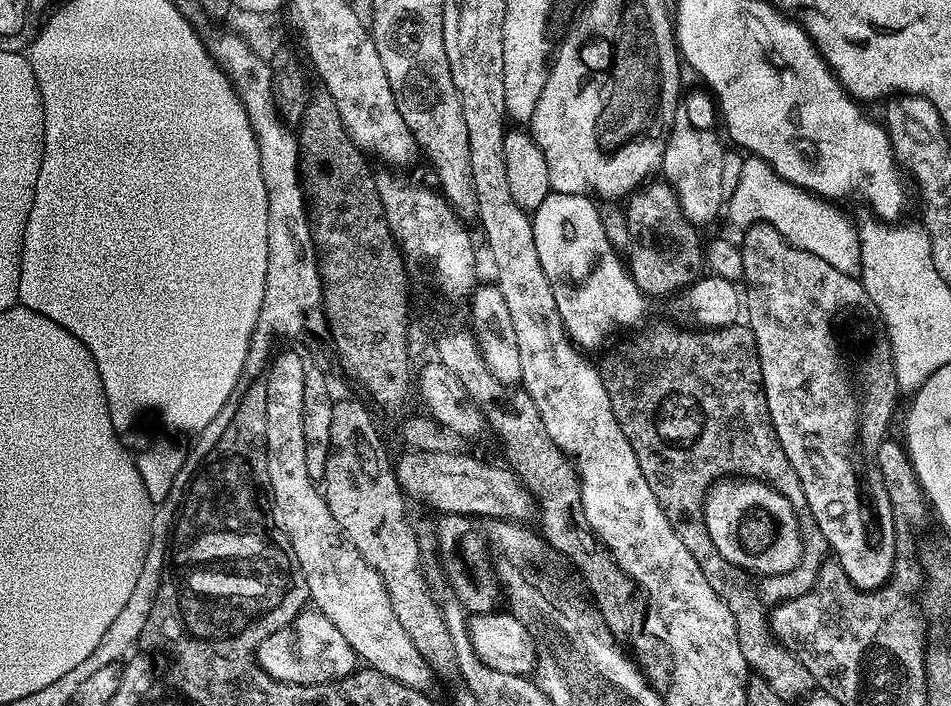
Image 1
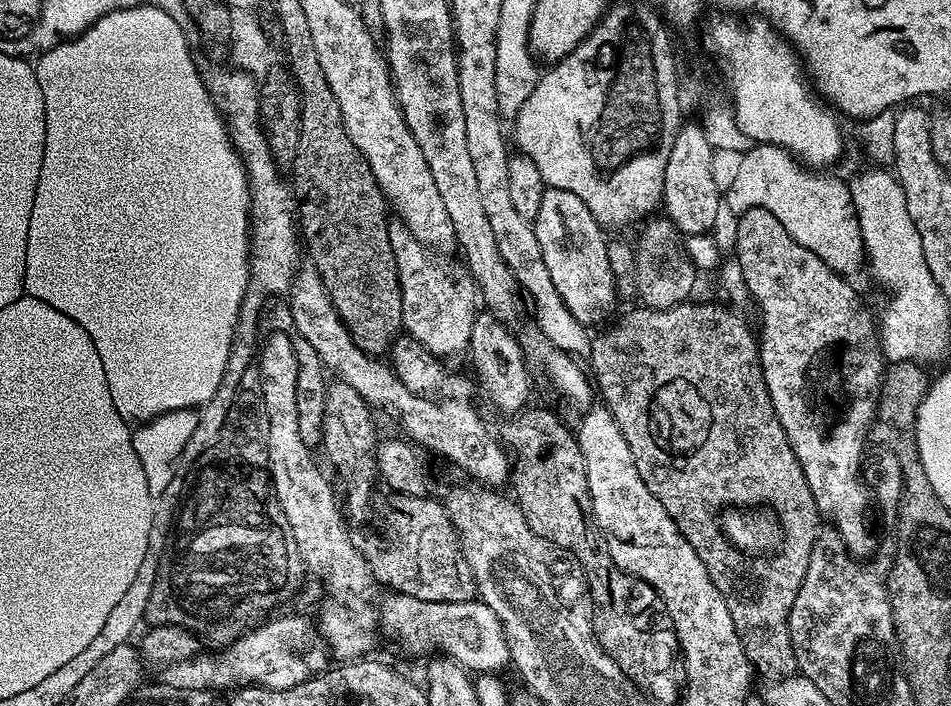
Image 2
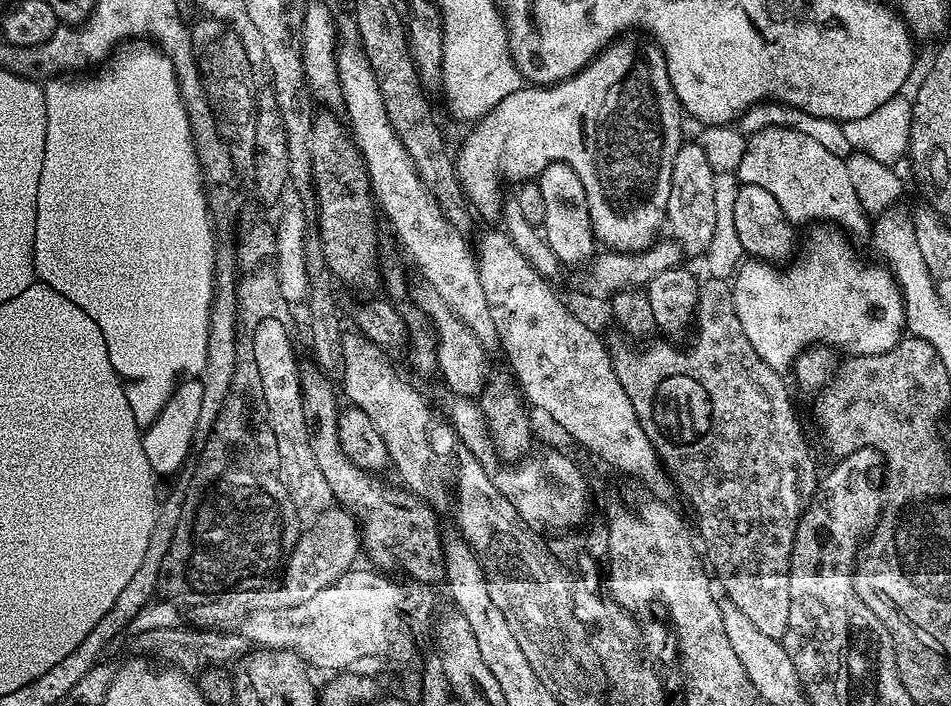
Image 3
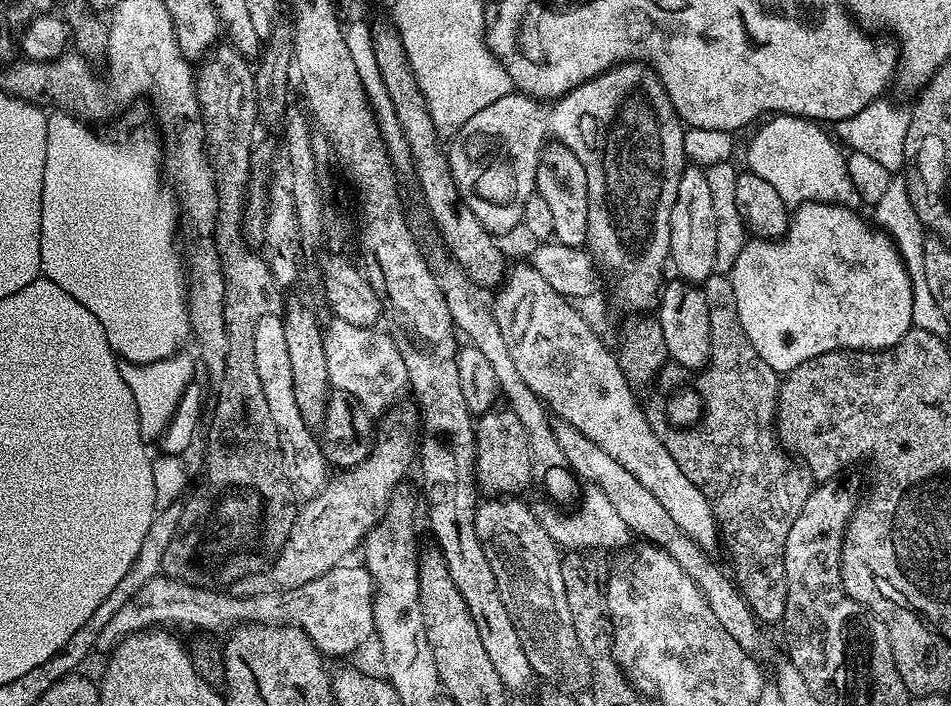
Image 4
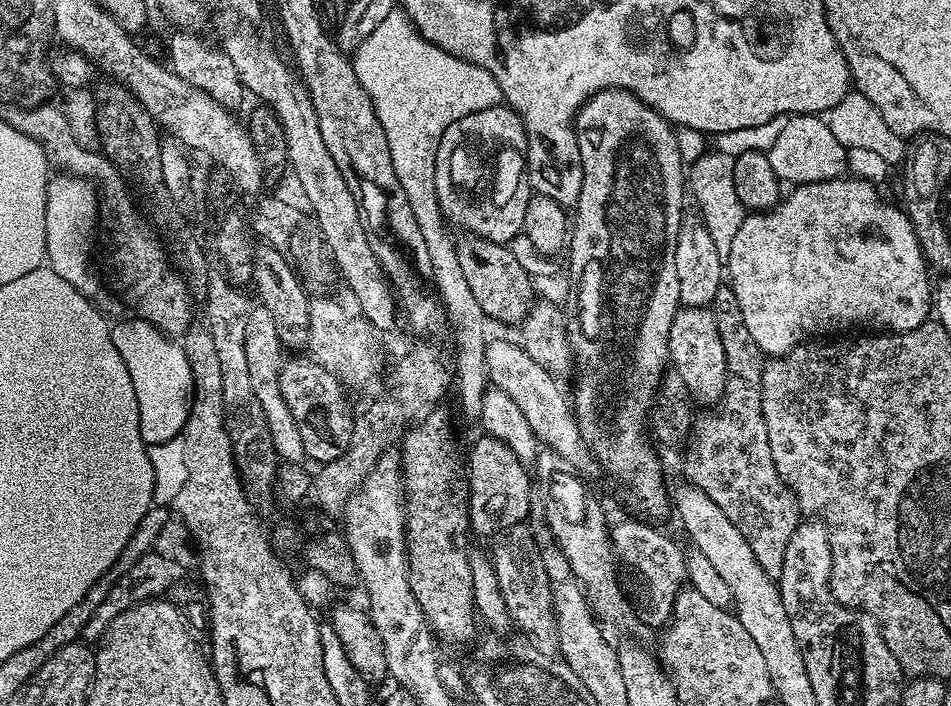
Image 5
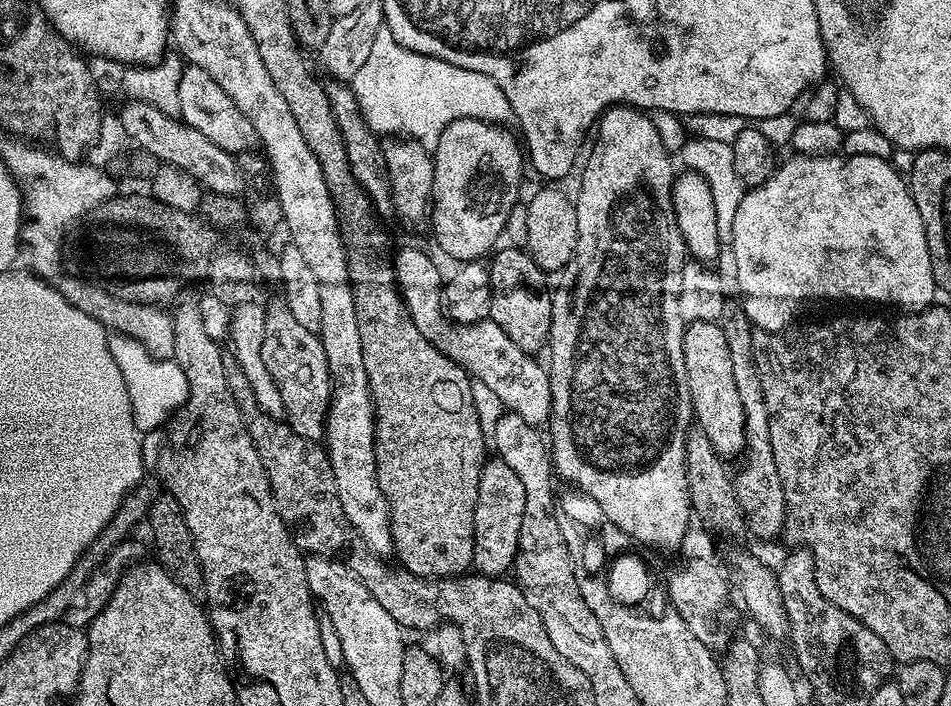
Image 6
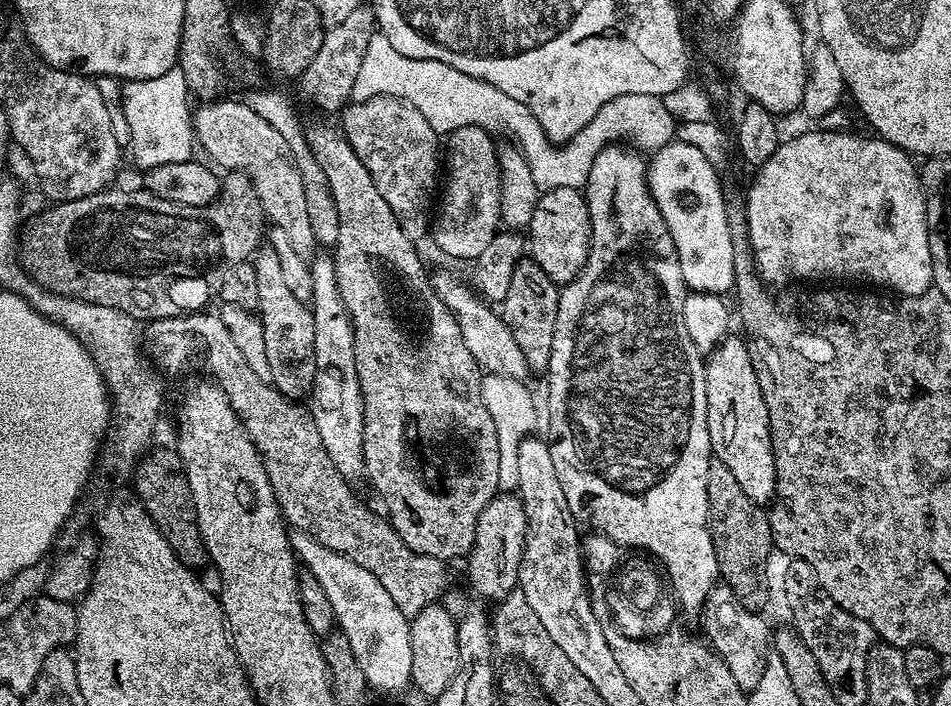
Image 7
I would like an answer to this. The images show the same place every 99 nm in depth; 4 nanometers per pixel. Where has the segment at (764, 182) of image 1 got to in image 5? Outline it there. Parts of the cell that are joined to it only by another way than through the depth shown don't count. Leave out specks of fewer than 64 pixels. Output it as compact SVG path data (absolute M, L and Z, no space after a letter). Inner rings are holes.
M797 113L788 117L777 141L767 153L776 176L785 183L812 184L814 181L834 180L847 173L847 149L835 138L825 119L815 113Z

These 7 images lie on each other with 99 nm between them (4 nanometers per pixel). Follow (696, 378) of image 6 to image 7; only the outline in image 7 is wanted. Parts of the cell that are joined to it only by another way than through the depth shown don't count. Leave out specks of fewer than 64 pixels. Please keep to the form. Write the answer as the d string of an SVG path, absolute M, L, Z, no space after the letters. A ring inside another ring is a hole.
M729 334L717 348L713 348L711 352L707 353L704 373L706 374L708 429L710 430L713 457L722 461L726 470L730 470L730 474L734 474L734 478L738 481L738 486L742 486L746 498L750 498L755 504L761 506L771 505L776 495L776 463L772 453L770 418L756 371L752 365L752 355L748 353L748 346L743 335Z

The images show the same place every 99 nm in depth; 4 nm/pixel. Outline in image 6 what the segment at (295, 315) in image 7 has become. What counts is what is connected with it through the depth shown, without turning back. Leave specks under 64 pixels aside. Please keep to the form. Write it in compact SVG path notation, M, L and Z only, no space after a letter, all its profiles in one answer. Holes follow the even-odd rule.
M287 303L267 305L262 359L266 361L266 370L270 370L270 378L274 378L274 386L278 386L278 394L282 394L287 427L307 440L323 441L328 427L328 403L332 401L326 350L319 335L306 330L306 326L290 314Z

